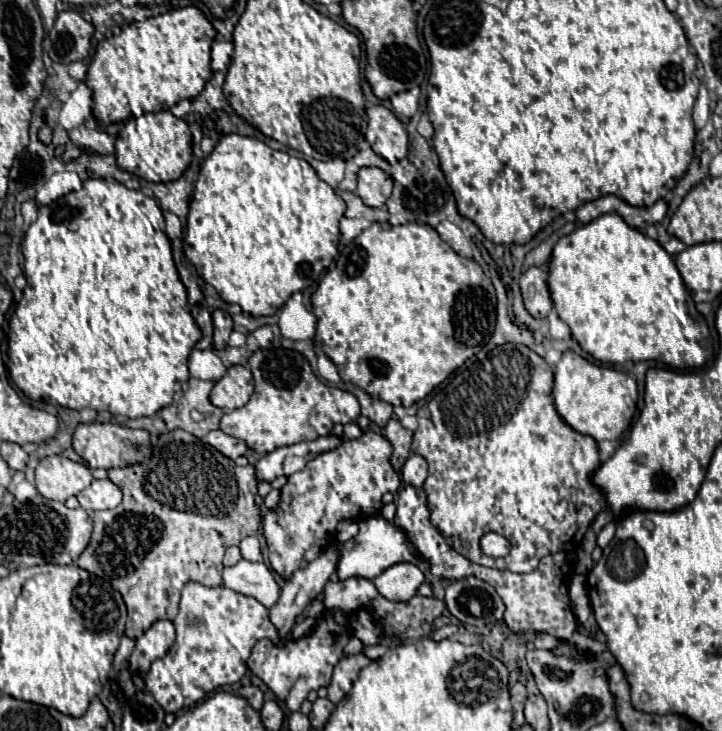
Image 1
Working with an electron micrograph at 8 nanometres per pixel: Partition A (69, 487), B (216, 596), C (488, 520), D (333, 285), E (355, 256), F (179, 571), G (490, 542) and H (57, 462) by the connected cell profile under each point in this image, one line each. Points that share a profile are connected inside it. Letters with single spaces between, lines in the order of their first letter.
A H
B
C
D E
F
G

